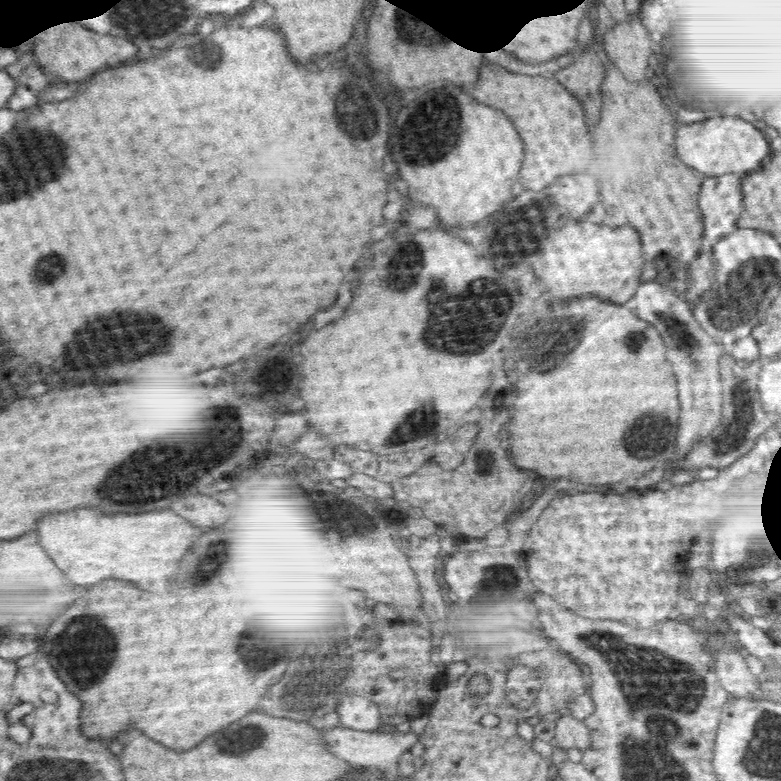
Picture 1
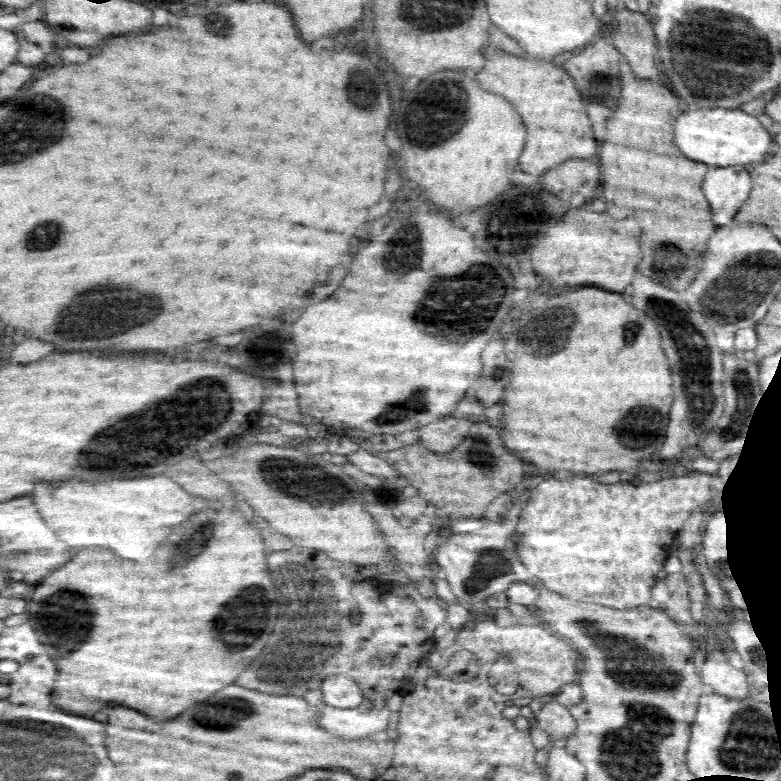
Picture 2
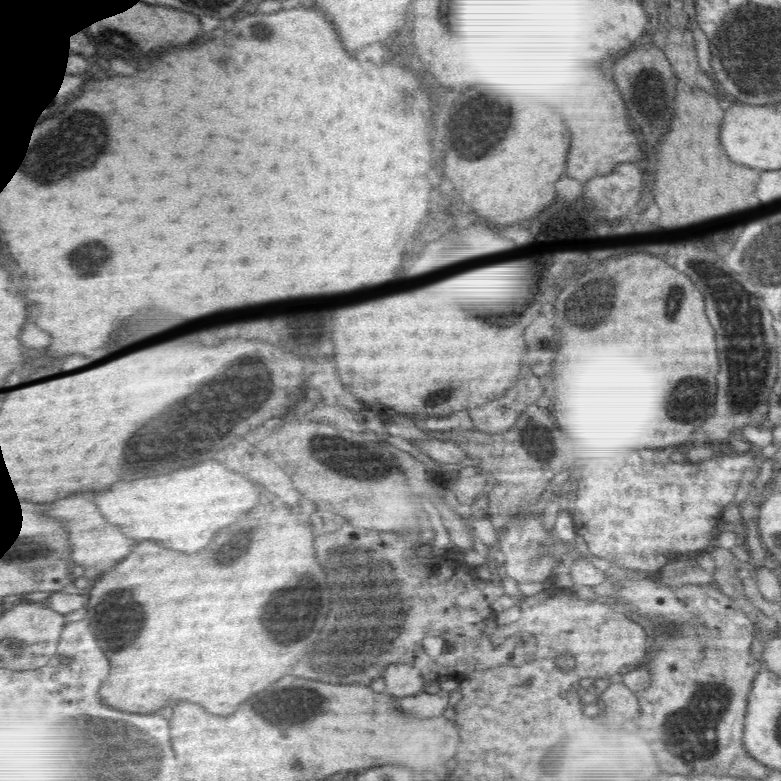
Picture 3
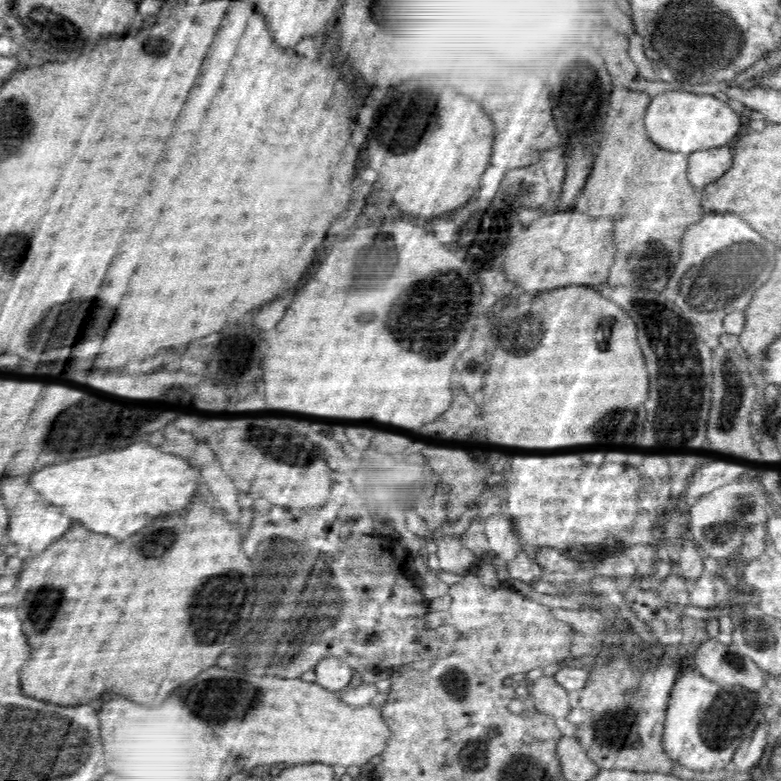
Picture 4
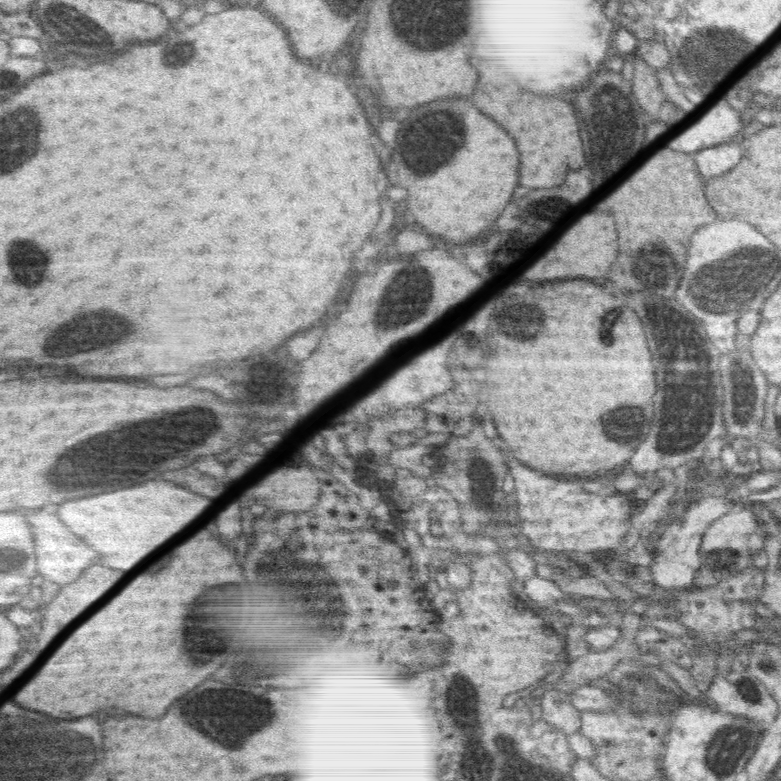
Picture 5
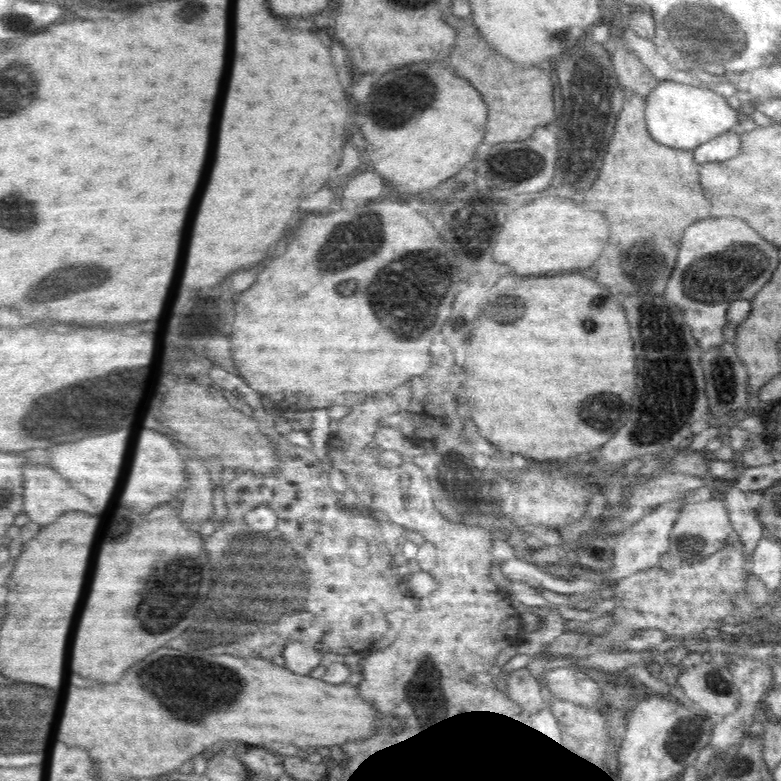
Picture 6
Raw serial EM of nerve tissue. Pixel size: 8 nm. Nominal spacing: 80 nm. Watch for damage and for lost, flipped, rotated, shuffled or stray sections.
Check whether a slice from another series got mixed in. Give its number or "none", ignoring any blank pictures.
none

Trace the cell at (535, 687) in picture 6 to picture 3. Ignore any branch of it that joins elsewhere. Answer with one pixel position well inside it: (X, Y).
(620, 703)

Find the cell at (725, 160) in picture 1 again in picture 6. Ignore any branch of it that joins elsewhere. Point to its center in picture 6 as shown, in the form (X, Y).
(680, 116)

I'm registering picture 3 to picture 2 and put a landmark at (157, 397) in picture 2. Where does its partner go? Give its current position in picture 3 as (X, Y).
(207, 379)

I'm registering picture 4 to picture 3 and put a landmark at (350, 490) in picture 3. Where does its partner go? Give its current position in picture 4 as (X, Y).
(283, 479)

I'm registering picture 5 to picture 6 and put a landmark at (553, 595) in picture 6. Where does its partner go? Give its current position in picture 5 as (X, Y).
(585, 613)

